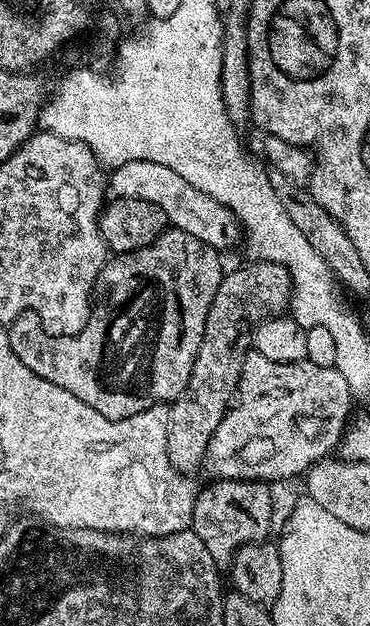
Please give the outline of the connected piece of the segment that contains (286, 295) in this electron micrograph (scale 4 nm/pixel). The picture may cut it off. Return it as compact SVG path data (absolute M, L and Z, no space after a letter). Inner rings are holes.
M256 260L246 263L246 266L241 266L230 274L228 271L222 277L219 292L215 292L215 300L211 300L211 308L207 312L207 324L203 328L203 340L199 344L195 364L191 368L191 380L187 380L187 388L183 388L180 396L168 407L167 456L177 473L182 476L193 476L197 469L202 469L205 453L209 451L209 442L225 418L225 413L234 401L237 385L241 383L241 369L245 363L245 355L250 353L254 330L269 318L284 315L291 306L293 281L283 264Z

